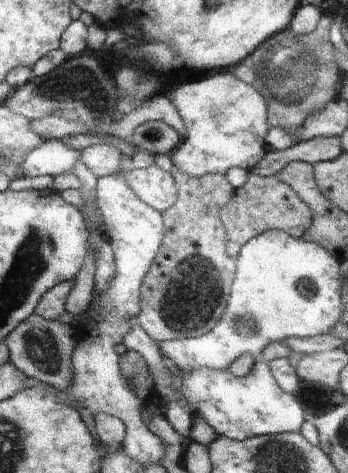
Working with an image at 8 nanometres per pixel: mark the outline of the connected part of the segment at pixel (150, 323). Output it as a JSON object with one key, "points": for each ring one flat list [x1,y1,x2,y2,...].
{"points":[[173,165,170,175,178,188,178,199,172,207,161,213,165,232,160,249,143,279,140,289,141,310,136,319,140,327,157,343,210,333,226,309,237,270,235,258,226,253,227,233,219,218,220,207,230,203,235,190,226,175,204,173,202,176,192,176,176,165]]}

